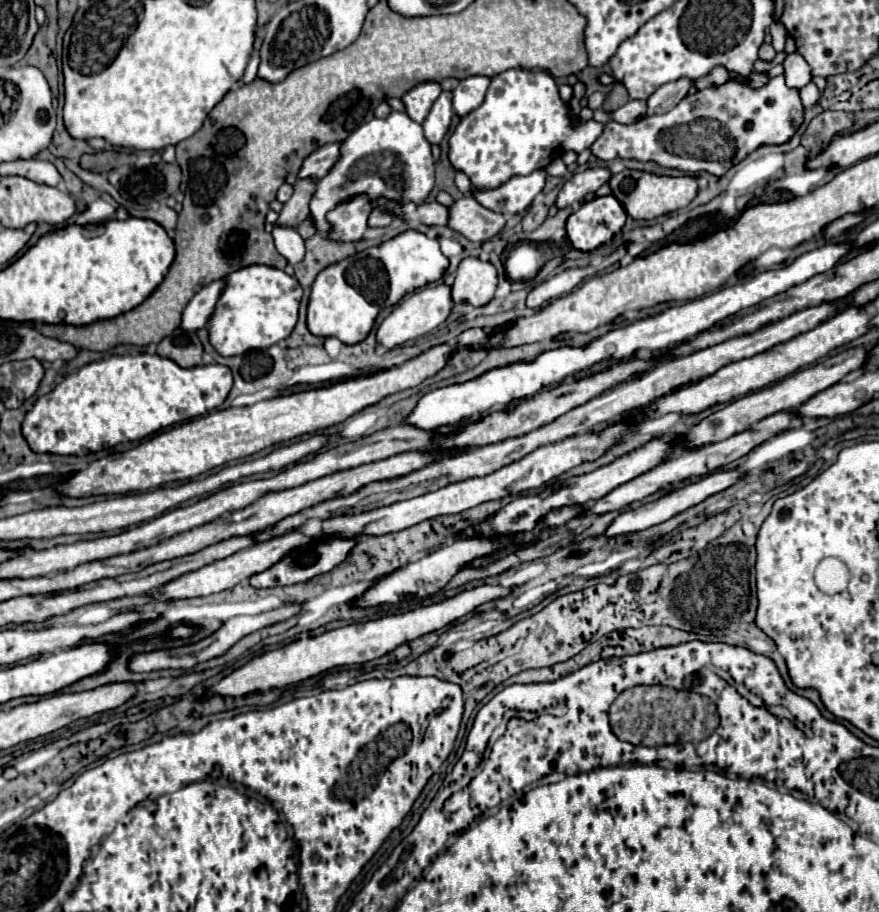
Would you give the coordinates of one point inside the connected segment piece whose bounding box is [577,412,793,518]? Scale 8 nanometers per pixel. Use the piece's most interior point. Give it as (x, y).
(702, 461)

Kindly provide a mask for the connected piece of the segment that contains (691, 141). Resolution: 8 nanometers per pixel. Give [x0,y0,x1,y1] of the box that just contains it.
[591,76,801,176]

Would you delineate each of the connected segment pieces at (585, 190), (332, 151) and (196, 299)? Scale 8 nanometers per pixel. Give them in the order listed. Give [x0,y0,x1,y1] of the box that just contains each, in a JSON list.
[[557,166,613,208],[299,144,341,180],[181,280,223,330]]

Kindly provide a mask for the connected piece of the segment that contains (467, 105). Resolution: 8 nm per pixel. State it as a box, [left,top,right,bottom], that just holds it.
[453,76,491,116]

